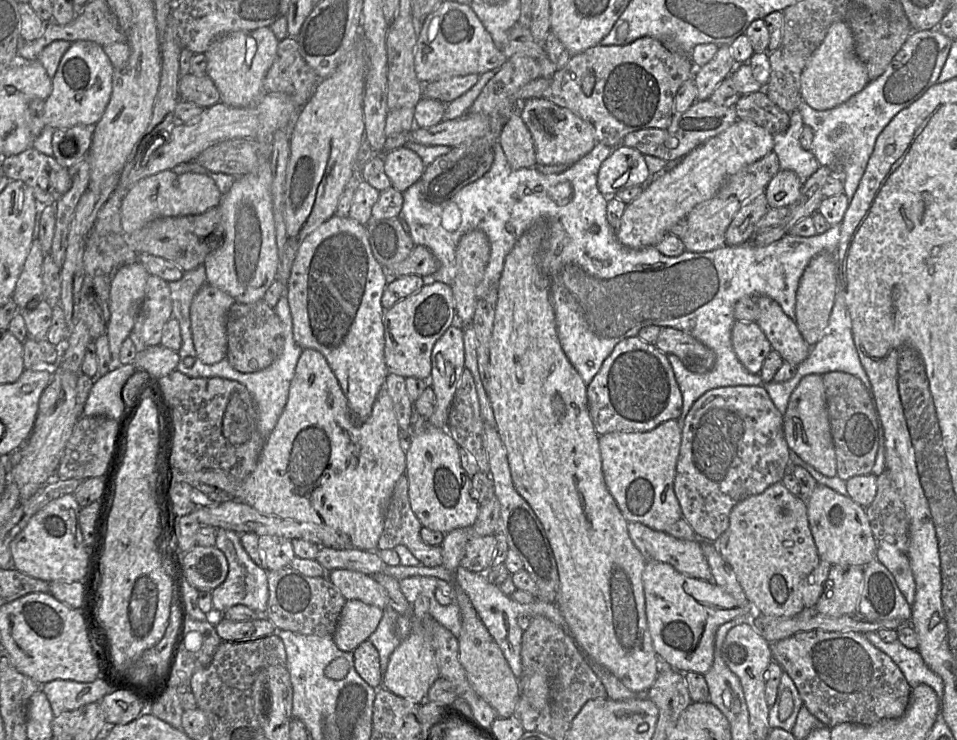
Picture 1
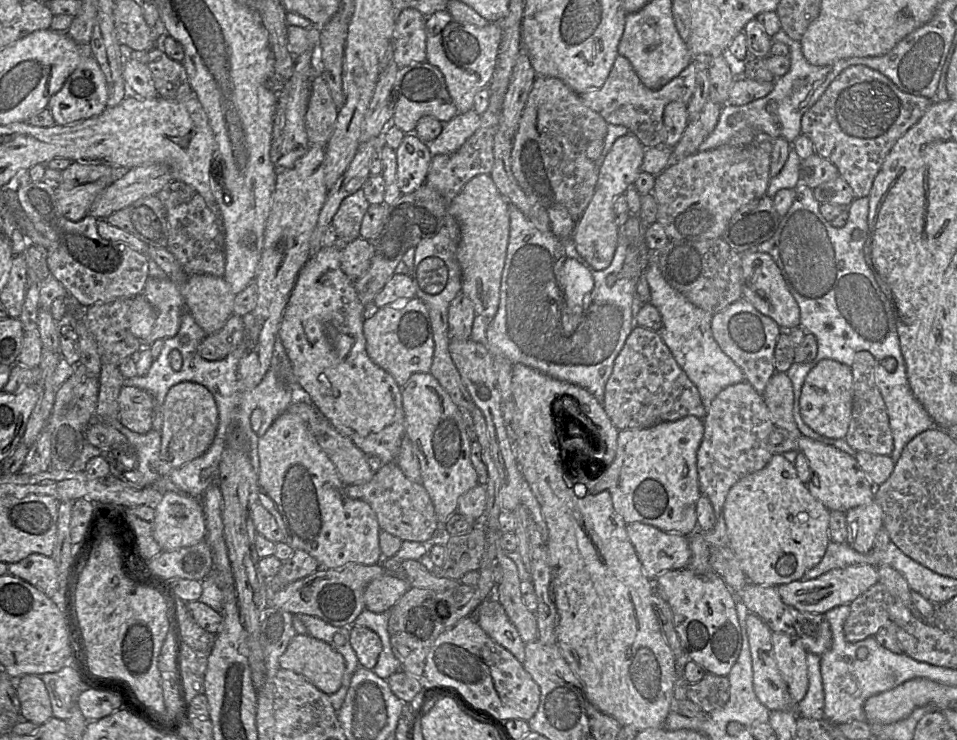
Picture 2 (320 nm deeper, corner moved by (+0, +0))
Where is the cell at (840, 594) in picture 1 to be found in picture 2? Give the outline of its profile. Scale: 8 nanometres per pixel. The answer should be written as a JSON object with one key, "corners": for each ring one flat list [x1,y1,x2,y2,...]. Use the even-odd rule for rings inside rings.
{"corners":[[875,500,854,507,846,512,846,543,861,554,868,553,882,527,882,509]]}

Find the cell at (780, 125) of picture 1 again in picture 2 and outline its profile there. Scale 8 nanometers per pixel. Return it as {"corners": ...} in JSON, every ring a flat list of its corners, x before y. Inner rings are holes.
{"corners":[[853,65,844,69,818,101,802,116,801,134,812,141,815,153,828,159,837,167,839,175,850,185,854,199,868,197,873,180,891,148,920,120,932,103,933,100,929,98,903,92,877,70,865,65]]}

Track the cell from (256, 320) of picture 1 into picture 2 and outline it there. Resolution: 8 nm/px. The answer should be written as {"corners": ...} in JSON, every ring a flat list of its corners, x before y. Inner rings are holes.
{"corners":[[232,314,221,329,202,340,198,353,209,361,221,360,243,342,245,334,243,318]]}

